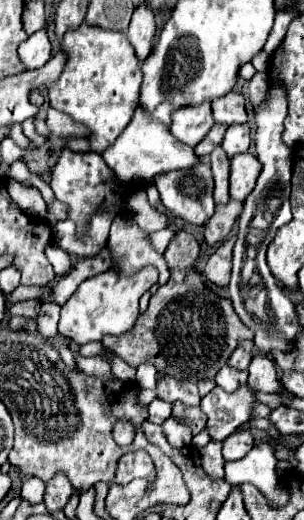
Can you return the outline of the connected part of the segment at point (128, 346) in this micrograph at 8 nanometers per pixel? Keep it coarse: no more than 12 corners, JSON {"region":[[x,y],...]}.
{"region":[[177,233],[171,279],[125,335],[101,343],[133,367],[213,379],[253,331],[195,271]]}

